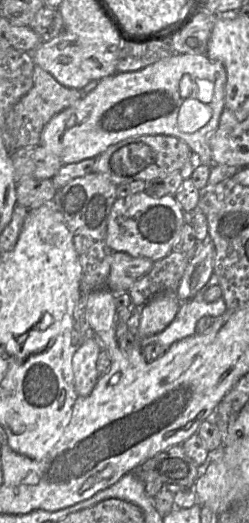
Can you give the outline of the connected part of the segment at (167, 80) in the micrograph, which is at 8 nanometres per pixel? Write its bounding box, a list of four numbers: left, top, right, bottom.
[40,53,226,167]

